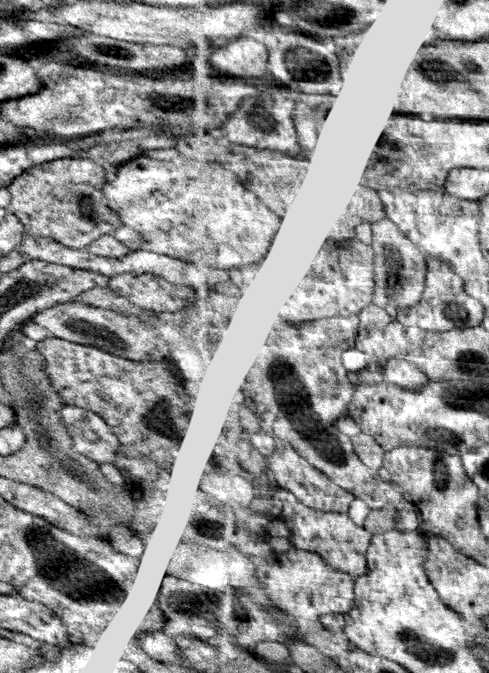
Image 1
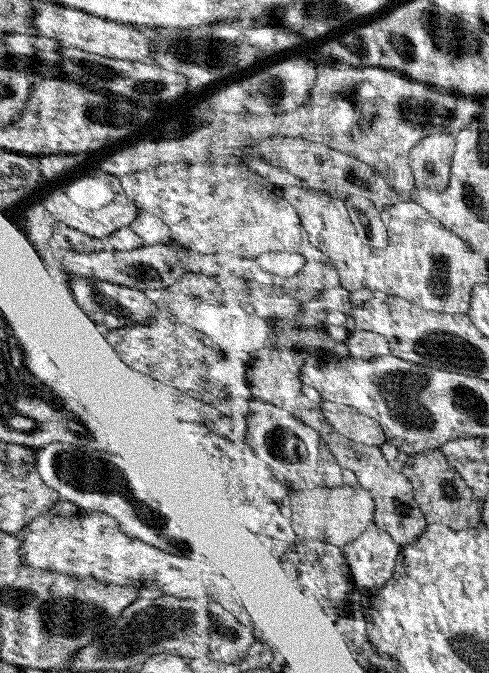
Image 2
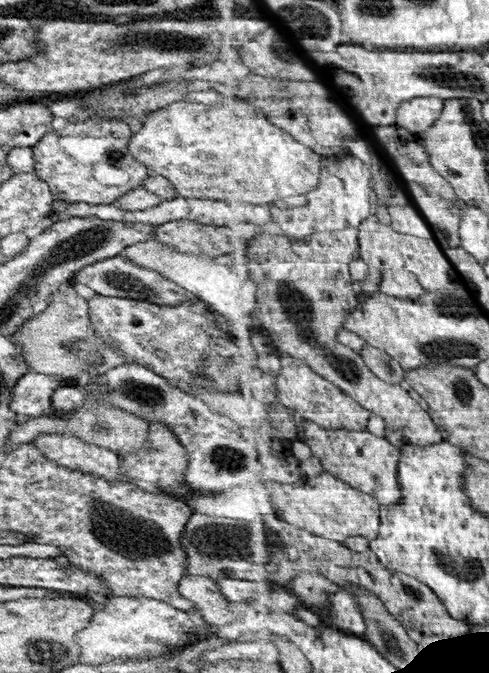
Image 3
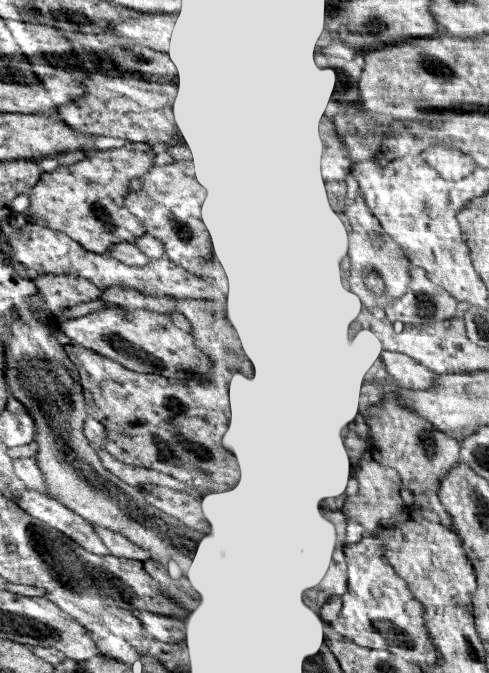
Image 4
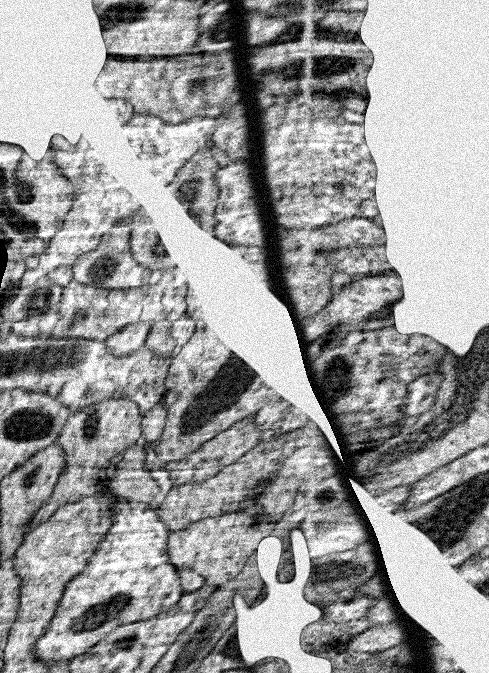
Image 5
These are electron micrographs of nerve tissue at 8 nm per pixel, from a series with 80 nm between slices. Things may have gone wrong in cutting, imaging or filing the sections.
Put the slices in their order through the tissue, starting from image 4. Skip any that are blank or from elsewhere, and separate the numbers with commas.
4, 5, 1, 3, 2

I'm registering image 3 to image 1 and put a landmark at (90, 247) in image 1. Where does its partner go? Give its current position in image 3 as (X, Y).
(120, 199)

